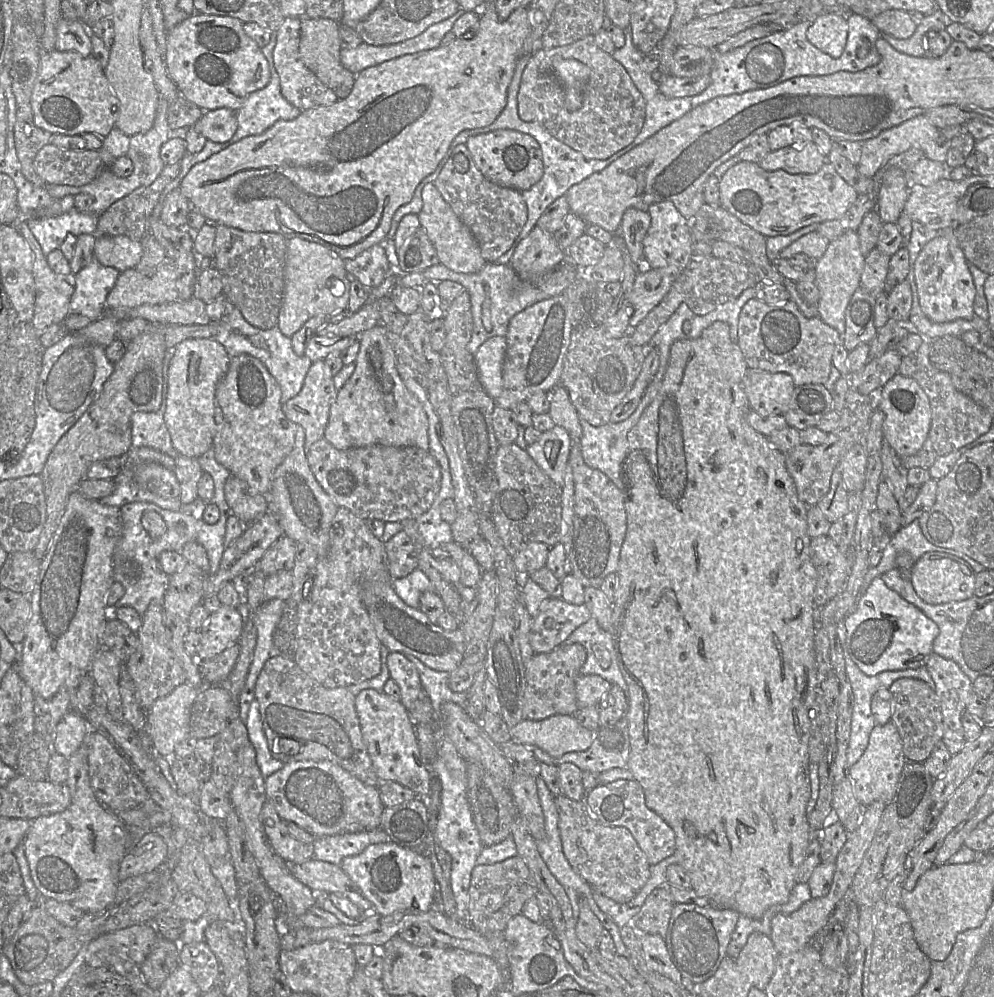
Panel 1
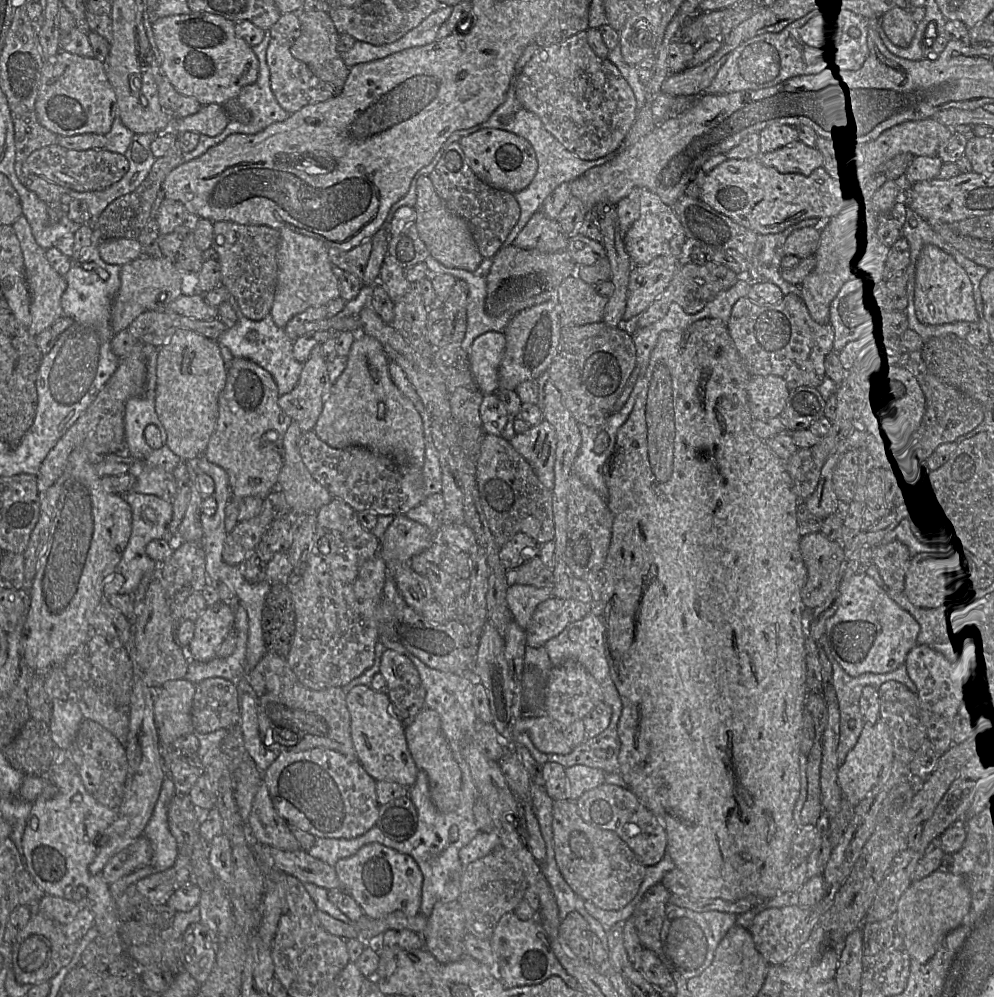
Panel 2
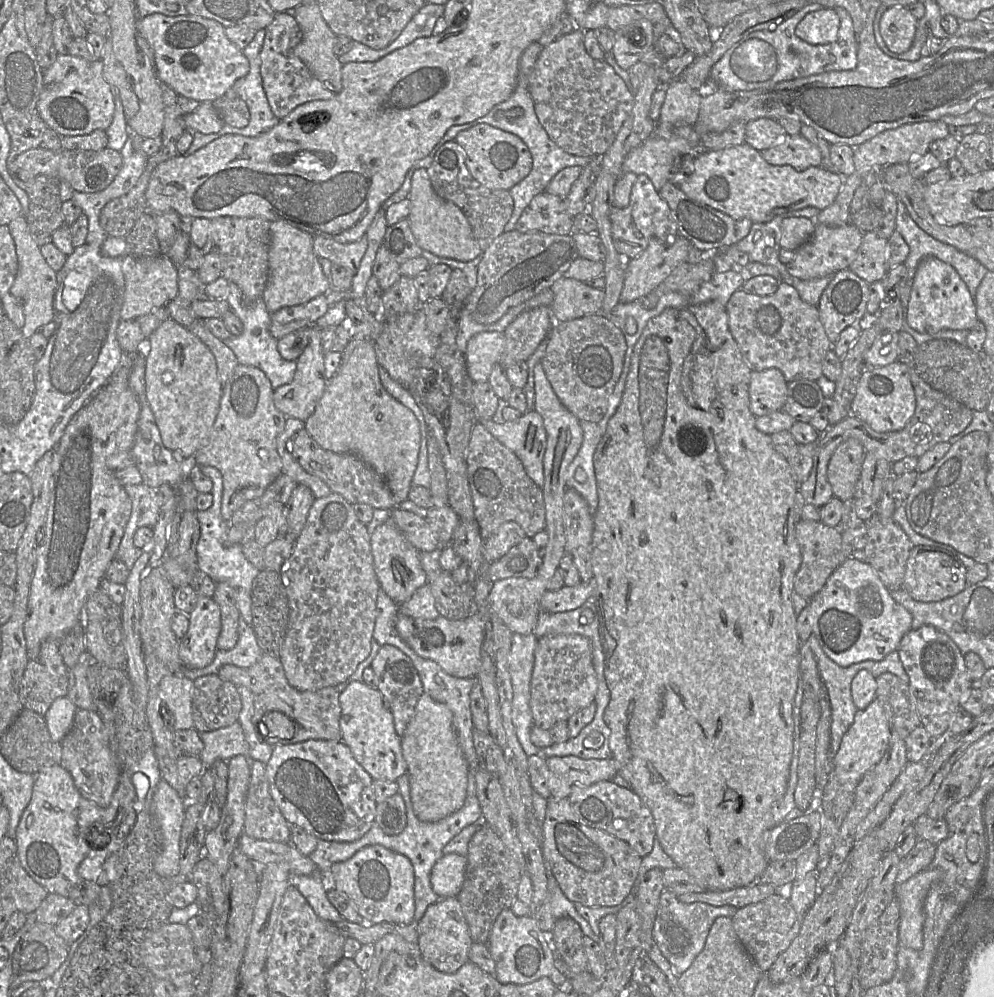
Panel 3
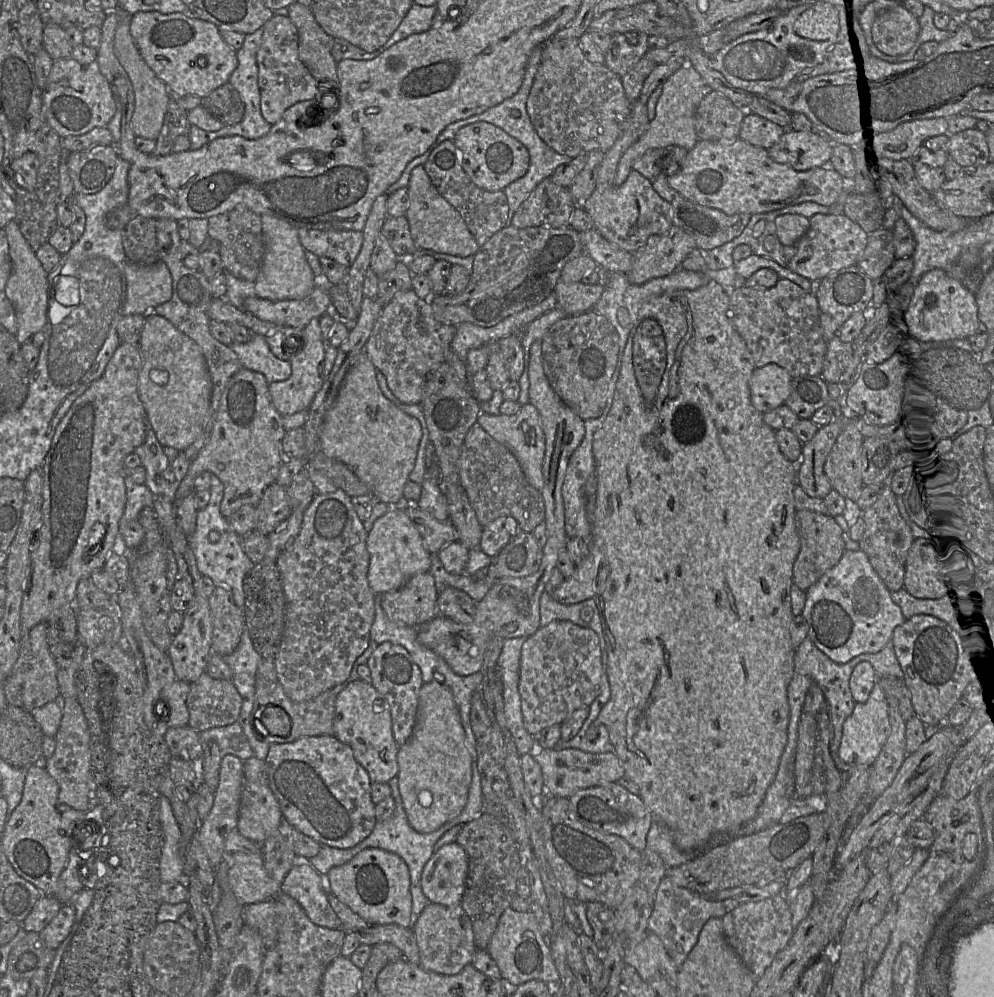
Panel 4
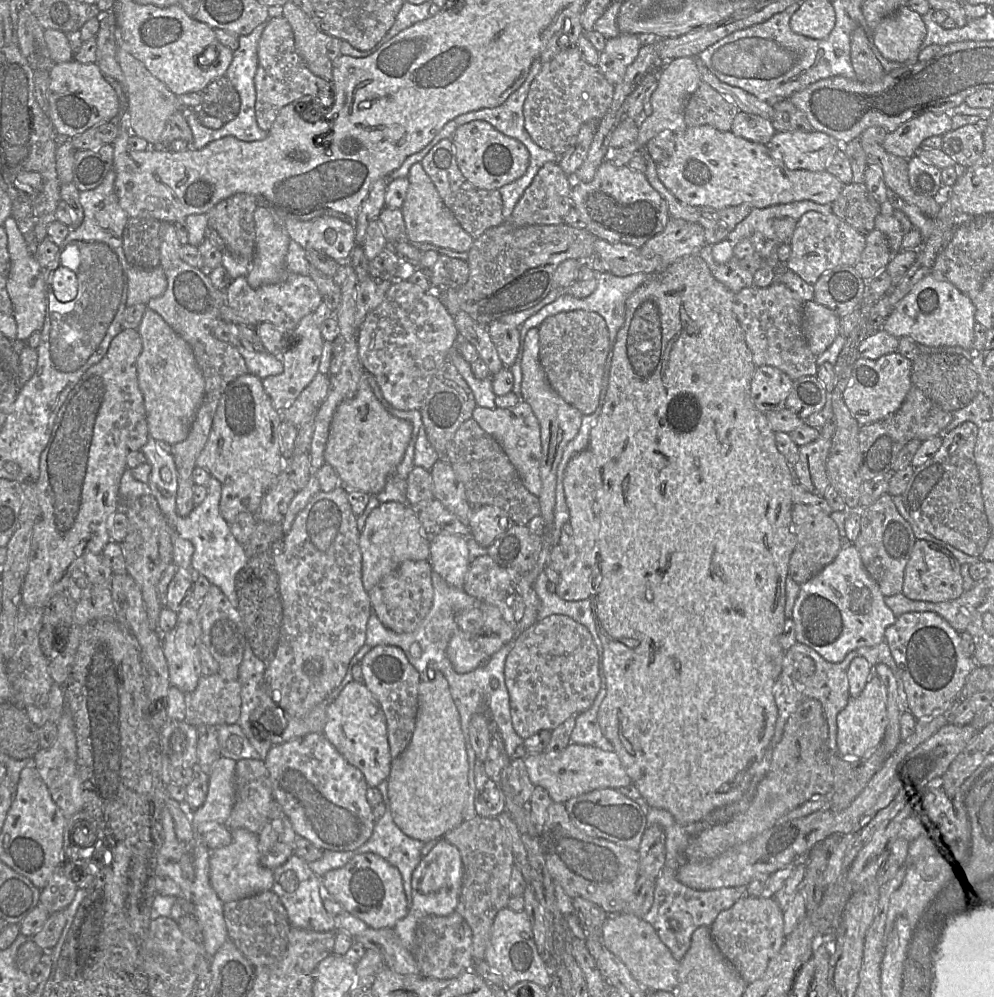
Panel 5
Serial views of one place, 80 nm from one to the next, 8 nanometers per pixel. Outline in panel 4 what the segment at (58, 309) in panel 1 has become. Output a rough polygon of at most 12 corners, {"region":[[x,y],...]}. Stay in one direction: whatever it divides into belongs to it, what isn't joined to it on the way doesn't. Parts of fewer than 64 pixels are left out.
{"region":[[15,220],[6,295],[20,344],[47,323],[48,273]]}

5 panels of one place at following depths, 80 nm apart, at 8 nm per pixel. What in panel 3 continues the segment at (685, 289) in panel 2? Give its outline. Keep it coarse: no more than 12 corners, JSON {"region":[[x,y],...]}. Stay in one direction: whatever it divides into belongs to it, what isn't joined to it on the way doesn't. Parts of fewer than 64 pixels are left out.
{"region":[[708,258],[677,267],[644,299],[654,308],[661,296],[693,296],[716,273]]}

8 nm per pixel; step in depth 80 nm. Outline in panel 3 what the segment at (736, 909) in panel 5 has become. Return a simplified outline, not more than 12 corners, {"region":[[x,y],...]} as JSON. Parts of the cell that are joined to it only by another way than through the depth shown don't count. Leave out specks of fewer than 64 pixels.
{"region":[[789,888],[738,908],[743,947],[767,972],[797,937],[804,917]]}

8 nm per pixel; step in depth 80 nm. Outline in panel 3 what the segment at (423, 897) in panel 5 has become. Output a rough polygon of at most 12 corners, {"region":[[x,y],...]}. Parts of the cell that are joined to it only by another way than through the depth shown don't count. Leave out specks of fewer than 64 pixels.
{"region":[[444,854],[430,883],[440,898],[455,897],[467,856]]}

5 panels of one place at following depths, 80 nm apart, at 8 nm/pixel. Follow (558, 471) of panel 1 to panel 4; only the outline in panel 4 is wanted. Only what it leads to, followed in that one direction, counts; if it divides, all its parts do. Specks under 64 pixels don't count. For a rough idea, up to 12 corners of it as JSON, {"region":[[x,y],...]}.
{"region":[[531,403],[482,411],[477,423],[517,458],[541,491],[545,434]]}

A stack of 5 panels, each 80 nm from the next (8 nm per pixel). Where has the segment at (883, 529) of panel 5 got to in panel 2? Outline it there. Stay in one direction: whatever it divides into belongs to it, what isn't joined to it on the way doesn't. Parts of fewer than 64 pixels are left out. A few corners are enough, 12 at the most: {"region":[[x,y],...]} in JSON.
{"region":[[898,540],[875,547],[888,591],[904,591],[913,557]]}

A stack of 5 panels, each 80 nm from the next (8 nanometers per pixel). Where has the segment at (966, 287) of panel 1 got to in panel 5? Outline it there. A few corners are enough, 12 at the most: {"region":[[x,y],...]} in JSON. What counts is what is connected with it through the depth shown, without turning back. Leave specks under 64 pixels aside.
{"region":[[929,273],[882,330],[972,350],[973,301]]}

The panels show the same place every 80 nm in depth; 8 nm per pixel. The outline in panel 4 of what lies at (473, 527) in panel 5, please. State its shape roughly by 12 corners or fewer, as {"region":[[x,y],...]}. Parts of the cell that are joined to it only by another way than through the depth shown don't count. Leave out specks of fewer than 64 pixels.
{"region":[[513,517],[483,527],[479,548],[494,558],[521,530]]}

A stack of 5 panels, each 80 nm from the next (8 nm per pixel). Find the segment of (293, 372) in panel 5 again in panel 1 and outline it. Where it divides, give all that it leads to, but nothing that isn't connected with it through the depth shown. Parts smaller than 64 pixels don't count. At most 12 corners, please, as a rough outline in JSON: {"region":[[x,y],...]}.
{"region":[[324,360],[314,361],[301,391],[282,404],[303,427],[305,454],[324,438],[337,395]]}

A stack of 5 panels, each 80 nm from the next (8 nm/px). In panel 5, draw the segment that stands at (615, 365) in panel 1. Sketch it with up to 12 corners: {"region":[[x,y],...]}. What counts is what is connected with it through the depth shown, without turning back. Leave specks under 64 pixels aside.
{"region":[[574,310],[538,327],[553,390],[595,412],[610,336],[595,312]]}

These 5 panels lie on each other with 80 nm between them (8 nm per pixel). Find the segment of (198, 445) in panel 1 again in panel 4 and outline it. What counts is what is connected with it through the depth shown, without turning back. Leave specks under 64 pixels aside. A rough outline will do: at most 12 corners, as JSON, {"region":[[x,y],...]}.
{"region":[[151,311],[138,392],[162,446],[184,452],[211,416],[199,345]]}

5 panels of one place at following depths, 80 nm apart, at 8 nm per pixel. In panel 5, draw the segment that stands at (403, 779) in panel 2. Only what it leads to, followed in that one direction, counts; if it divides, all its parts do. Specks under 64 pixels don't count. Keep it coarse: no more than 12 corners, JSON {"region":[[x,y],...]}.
{"region":[[364,683],[327,707],[323,735],[368,787],[387,781],[387,721]]}

